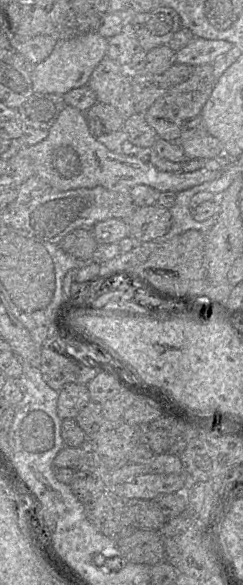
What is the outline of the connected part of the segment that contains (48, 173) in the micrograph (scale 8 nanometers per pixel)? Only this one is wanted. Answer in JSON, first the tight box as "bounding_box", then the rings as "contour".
{"bounding_box":[23,105,222,193],"contour":[[[69,105],[64,107],[48,132],[45,140],[35,145],[23,147],[23,155],[30,159],[34,175],[58,190],[102,186],[110,191],[118,192],[121,190],[130,190],[136,185],[147,185],[159,192],[172,191],[178,193],[193,186],[213,181],[219,178],[222,173],[222,163],[217,162],[207,162],[204,167],[193,172],[165,172],[135,156],[110,151],[91,134],[85,113]]]}

